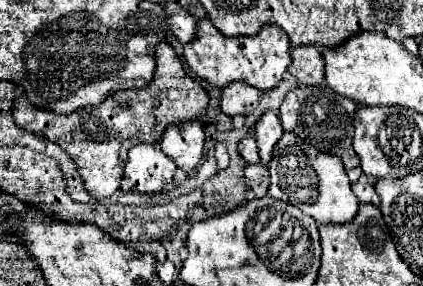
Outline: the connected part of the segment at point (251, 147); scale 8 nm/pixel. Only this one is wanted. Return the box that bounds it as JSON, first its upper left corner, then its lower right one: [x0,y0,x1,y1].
[239,134,259,164]

